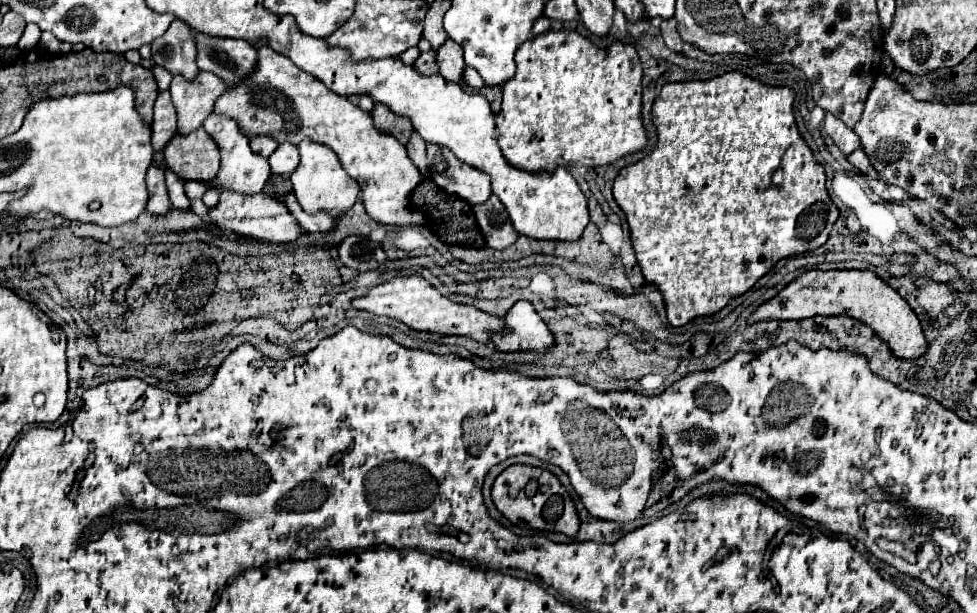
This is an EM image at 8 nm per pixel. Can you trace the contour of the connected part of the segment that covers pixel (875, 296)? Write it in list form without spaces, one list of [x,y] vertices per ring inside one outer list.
[[[807,271],[791,281],[779,295],[763,303],[753,319],[807,319],[815,315],[847,315],[873,329],[895,357],[917,359],[927,353],[927,339],[913,309],[873,271]]]

